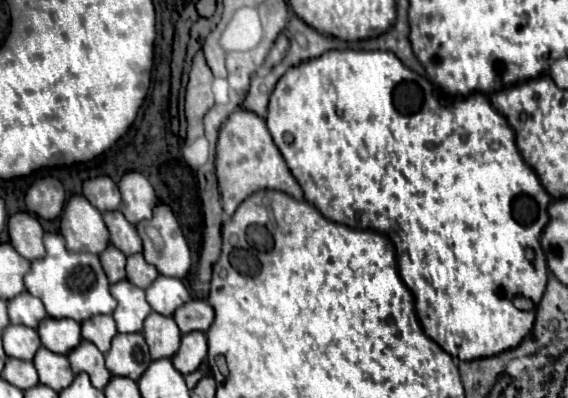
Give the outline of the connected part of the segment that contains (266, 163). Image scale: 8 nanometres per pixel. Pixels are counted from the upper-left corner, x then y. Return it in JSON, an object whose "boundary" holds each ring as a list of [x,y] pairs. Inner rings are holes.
{"boundary":[[[244,108],[232,112],[226,124],[222,124],[220,128],[220,138],[216,146],[216,176],[218,176],[220,196],[222,196],[222,208],[230,216],[252,192],[258,192],[264,188],[288,192],[296,200],[304,198],[302,188],[290,174],[280,150],[276,148],[268,132],[266,120],[262,120],[260,116]]]}

